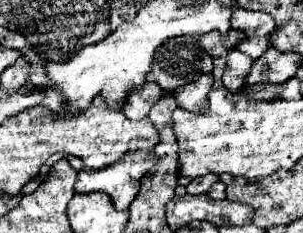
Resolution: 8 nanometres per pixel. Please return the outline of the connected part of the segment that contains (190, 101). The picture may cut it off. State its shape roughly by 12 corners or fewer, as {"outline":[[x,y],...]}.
{"outline":[[212,75],[166,91],[186,111],[204,111]]}

